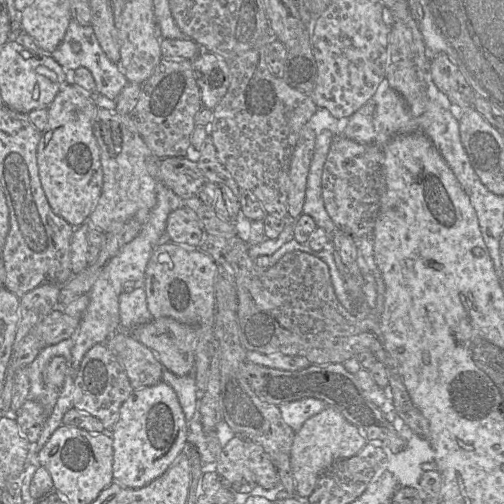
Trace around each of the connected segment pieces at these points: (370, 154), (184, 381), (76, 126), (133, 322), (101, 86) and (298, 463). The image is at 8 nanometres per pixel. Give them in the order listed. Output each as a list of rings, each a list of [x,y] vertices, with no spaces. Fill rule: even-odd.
[[[336,135],[331,143],[321,177],[326,212],[335,226],[355,239],[372,235],[382,193],[382,147]]]
[[[163,368],[161,381],[168,384],[174,390],[185,415],[185,419],[187,423],[189,423],[198,409],[198,401],[200,399],[200,393],[196,387],[194,374],[177,376]]]
[[[68,82],[47,108],[48,121],[37,147],[39,178],[47,201],[73,227],[88,221],[103,186],[100,149],[93,133],[96,109],[92,94]]]
[[[143,287],[135,288],[131,292],[121,292],[119,312],[121,330],[126,332],[131,332],[134,327],[153,319],[148,310],[146,292]]]
[[[72,18],[62,42],[51,53],[51,55],[53,59],[69,73],[79,67],[87,68],[94,78],[96,92],[111,100],[115,100],[117,98],[121,90],[128,82],[120,66],[111,62],[103,52],[94,34],[92,26],[82,26]]]
[[[326,407],[305,421],[290,451],[290,465],[295,480],[295,495],[307,499],[313,492],[320,474],[333,462],[356,455],[368,442],[357,427],[348,422],[336,409]]]

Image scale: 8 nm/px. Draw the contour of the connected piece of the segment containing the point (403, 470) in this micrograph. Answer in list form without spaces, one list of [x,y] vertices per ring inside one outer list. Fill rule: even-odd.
[[[398,416],[391,419],[397,432],[405,439],[405,448],[398,453],[388,452],[386,469],[390,471],[398,480],[400,487],[418,487],[419,480],[423,474],[422,464],[434,461],[435,453],[427,439],[415,434]]]

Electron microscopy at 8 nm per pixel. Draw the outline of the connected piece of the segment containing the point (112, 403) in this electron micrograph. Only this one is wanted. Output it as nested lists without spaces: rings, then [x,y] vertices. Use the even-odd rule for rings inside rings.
[[[98,343],[87,351],[79,365],[74,380],[72,405],[80,412],[99,419],[104,431],[112,432],[120,407],[132,391],[129,379],[118,357],[106,343]]]

